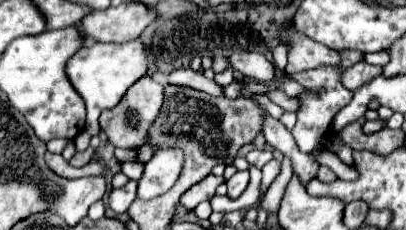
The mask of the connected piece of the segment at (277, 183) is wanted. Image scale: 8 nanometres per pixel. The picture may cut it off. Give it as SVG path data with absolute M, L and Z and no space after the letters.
M285 157L285 159L283 159L283 169L281 169L279 177L273 181L273 185L271 185L269 191L263 195L263 201L261 201L261 205L263 205L263 209L265 209L267 213L277 213L279 201L281 201L281 197L283 197L283 189L285 189L285 185L289 183L289 179L291 179L291 161Z

